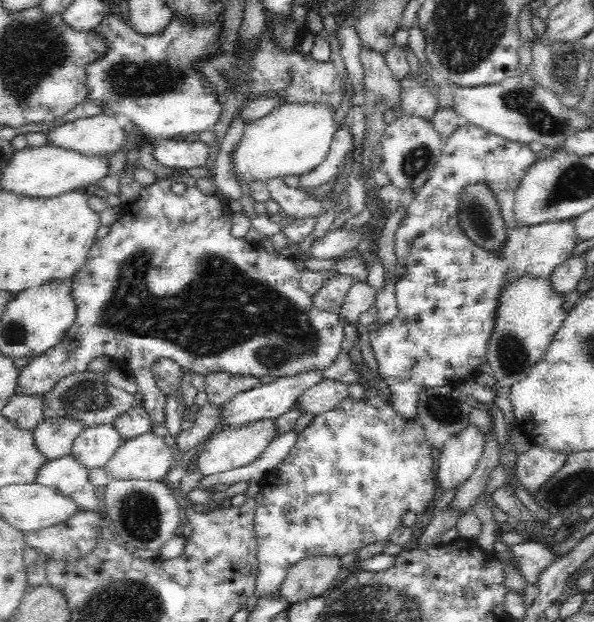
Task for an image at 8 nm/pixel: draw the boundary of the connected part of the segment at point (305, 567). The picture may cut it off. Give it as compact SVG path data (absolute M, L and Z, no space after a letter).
M310 556L300 559L288 569L279 587L279 594L288 605L324 596L335 585L344 569L340 556Z

